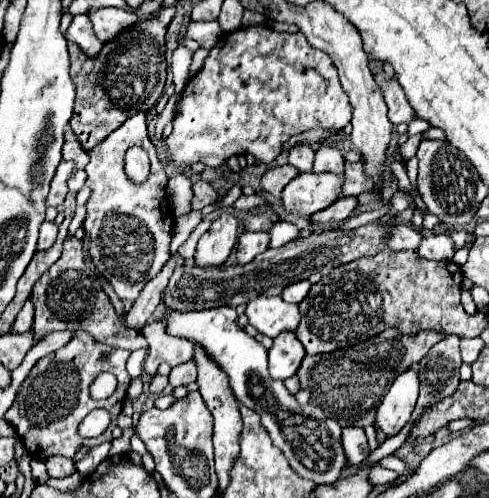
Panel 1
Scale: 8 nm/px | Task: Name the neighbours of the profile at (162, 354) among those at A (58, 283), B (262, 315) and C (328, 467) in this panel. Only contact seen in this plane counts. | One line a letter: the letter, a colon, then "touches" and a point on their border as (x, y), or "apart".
A: touches (144, 337)
B: apart
C: touches (176, 334)

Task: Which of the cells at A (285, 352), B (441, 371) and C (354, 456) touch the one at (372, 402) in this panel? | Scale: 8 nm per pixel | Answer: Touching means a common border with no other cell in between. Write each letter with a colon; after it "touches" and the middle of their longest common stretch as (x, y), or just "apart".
A: touches (300, 363)
B: touches (429, 349)
C: touches (353, 426)

